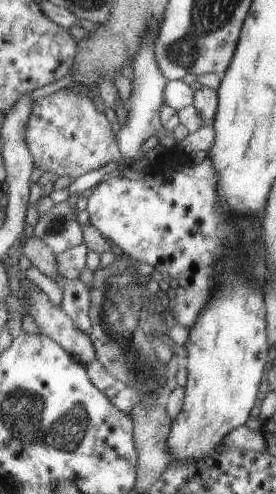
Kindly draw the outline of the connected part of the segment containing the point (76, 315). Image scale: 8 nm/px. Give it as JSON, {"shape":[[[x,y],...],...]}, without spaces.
{"shape":[[[66,280],[62,310],[74,320],[74,326],[86,334],[91,334],[93,320],[91,317],[92,296],[90,288],[82,280]]]}

